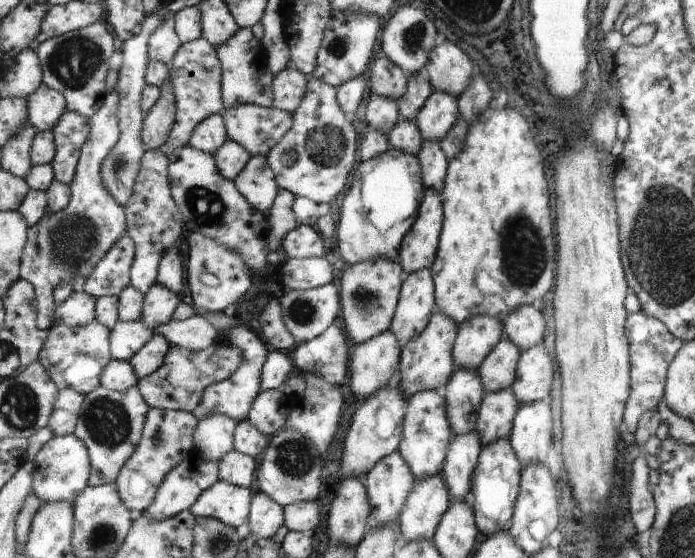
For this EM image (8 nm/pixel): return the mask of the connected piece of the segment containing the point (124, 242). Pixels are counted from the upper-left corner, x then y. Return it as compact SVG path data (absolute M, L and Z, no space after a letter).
M125 235L107 257L86 278L85 292L97 300L109 295L120 295L133 283L132 272L139 254L139 244L131 235Z

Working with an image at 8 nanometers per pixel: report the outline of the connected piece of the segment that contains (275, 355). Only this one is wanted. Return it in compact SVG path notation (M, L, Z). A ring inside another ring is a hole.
M270 349L270 356L263 367L261 390L283 389L291 376L296 374L295 362L284 352Z

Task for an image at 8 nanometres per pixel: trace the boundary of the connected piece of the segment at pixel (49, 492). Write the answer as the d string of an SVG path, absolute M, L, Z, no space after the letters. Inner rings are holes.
M56 435L37 457L34 490L45 503L68 502L74 505L91 485L91 452L82 439L74 435Z

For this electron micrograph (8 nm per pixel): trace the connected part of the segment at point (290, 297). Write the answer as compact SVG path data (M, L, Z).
M329 283L322 287L304 291L301 289L285 289L284 295L279 298L281 318L295 344L304 345L304 342L322 336L332 326L341 306L341 298L338 298L338 290L334 288L335 285Z

